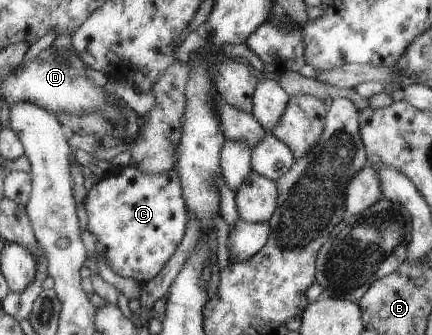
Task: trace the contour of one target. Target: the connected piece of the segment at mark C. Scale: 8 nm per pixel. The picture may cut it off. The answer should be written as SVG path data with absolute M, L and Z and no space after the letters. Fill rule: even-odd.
M128 164L122 169L111 170L86 192L83 203L87 215L86 230L96 238L94 248L106 257L106 264L115 274L133 278L140 285L153 278L175 252L188 219L181 181L171 169L151 174Z

